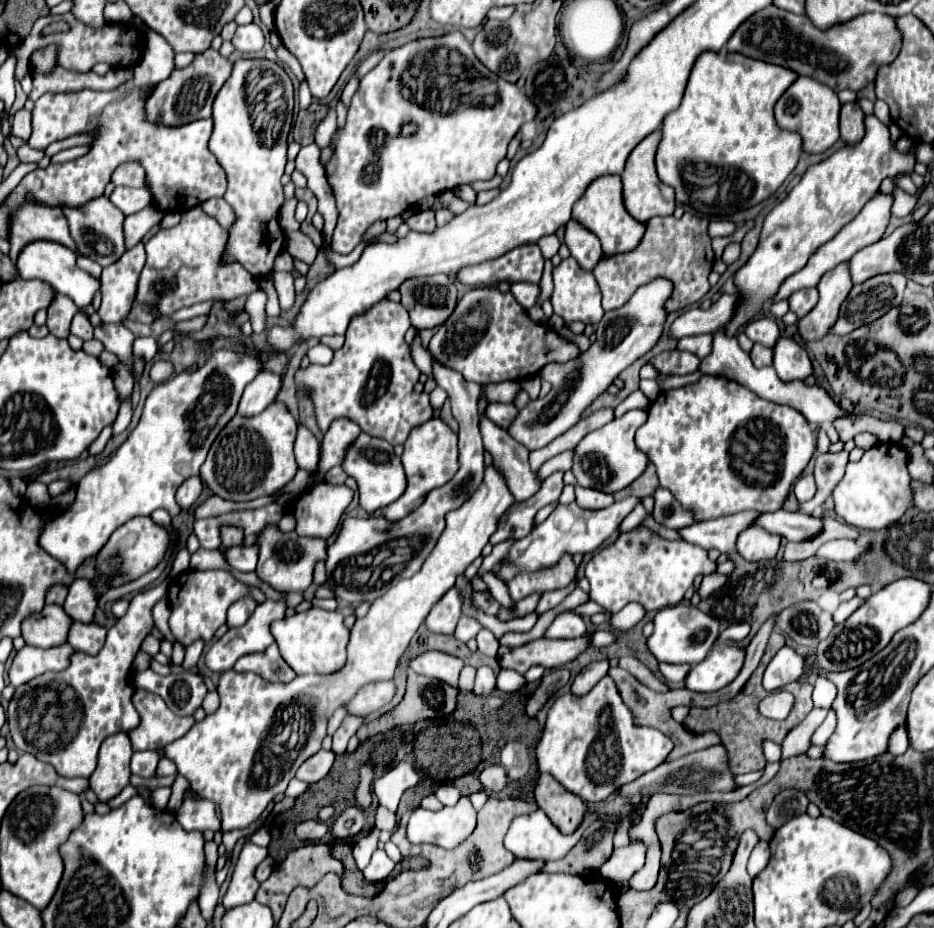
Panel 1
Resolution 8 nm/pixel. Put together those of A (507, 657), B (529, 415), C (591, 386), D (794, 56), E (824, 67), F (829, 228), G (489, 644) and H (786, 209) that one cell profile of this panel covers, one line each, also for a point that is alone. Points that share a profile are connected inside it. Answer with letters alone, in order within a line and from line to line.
A
B C
D E
F H
G

